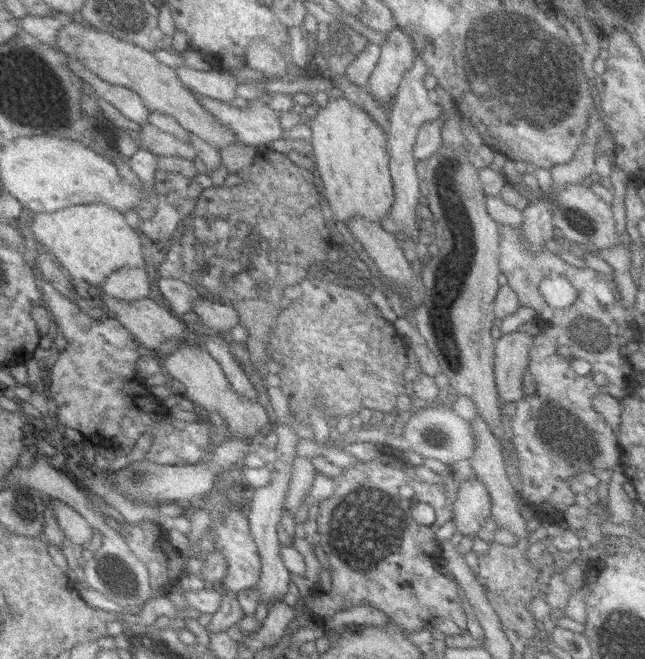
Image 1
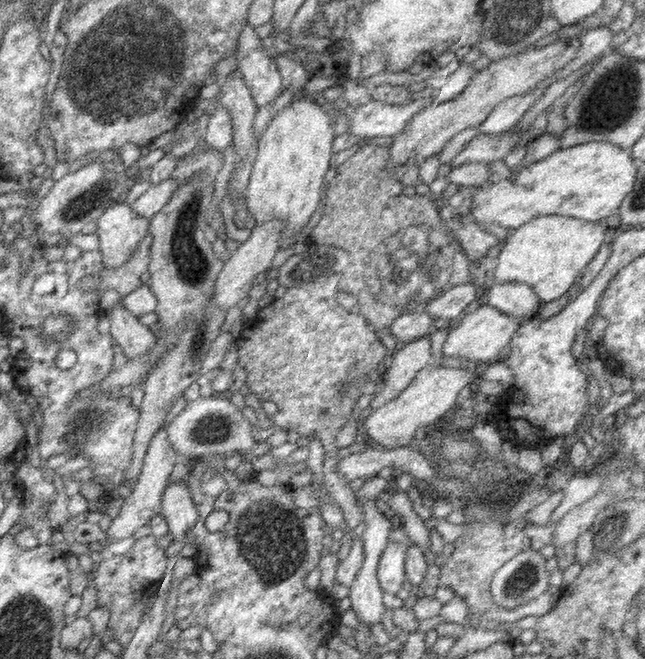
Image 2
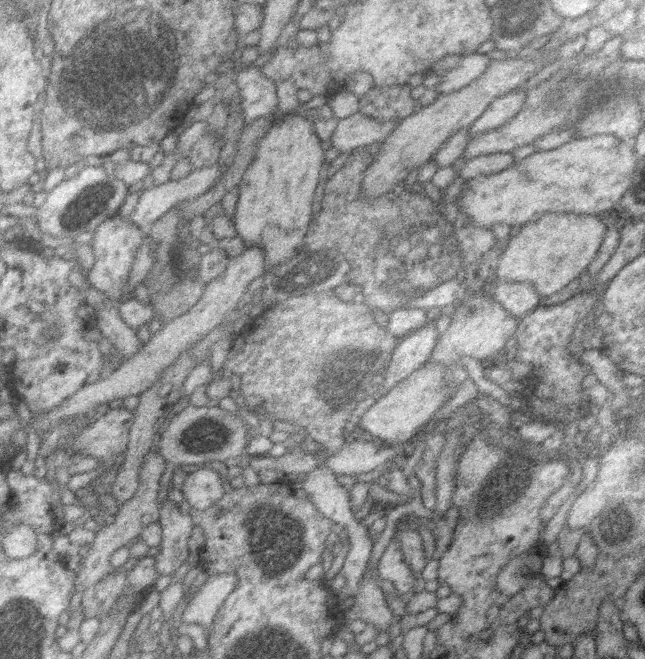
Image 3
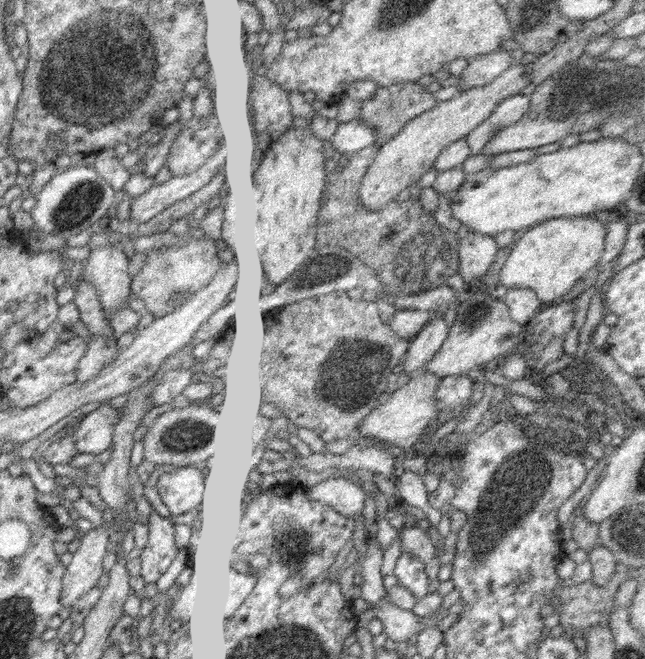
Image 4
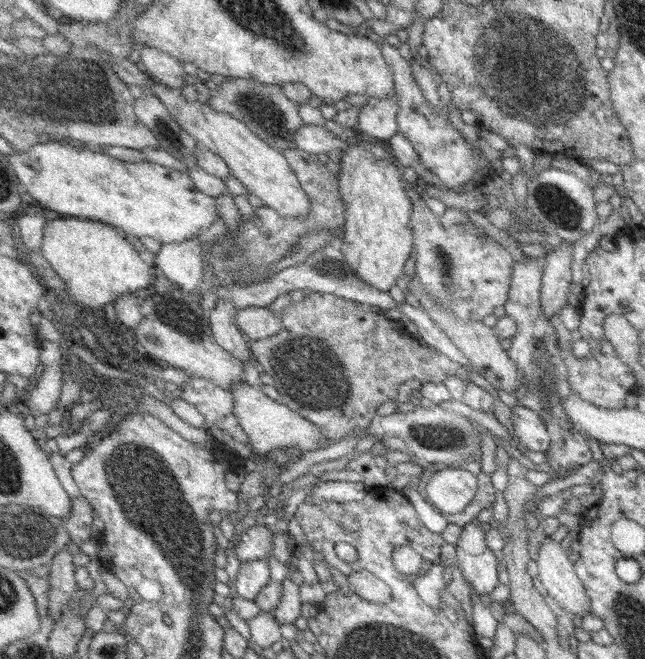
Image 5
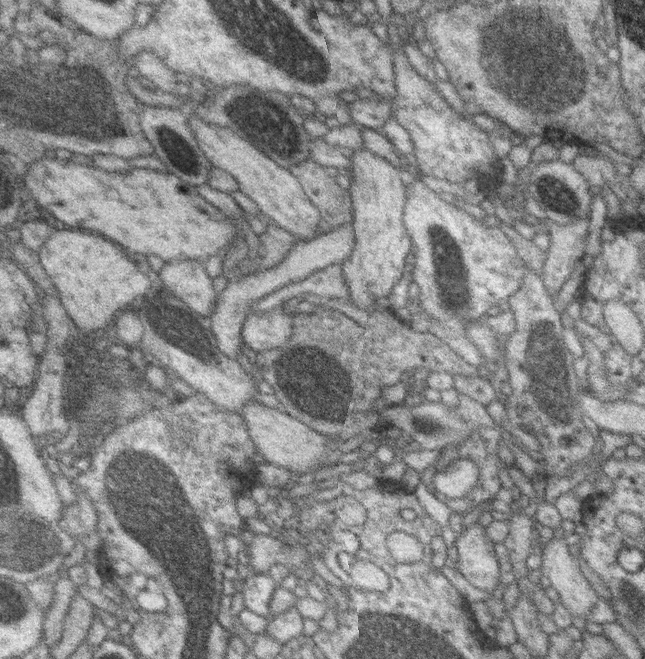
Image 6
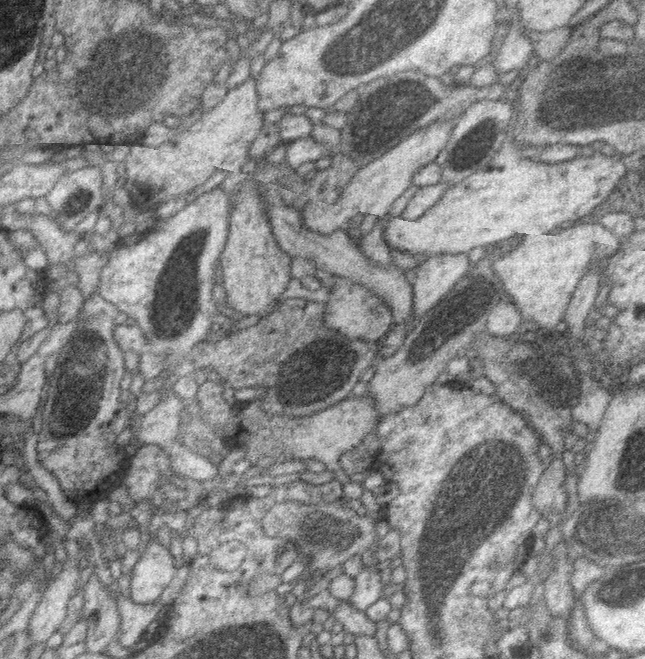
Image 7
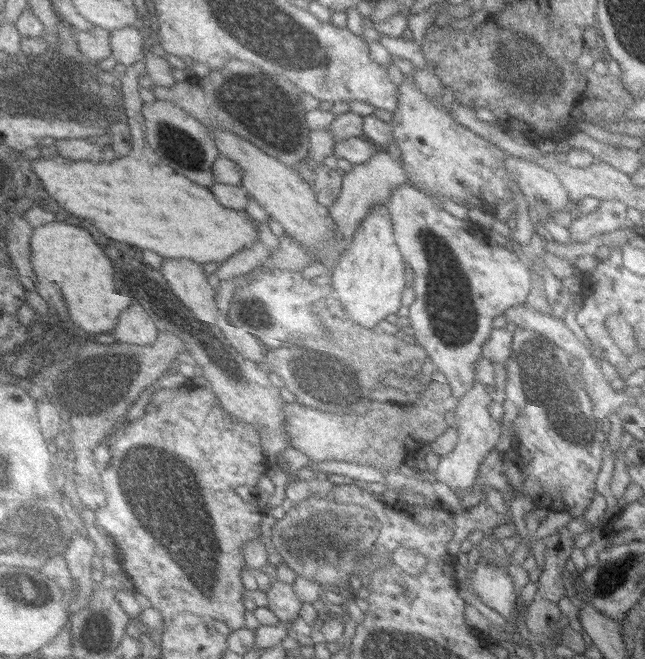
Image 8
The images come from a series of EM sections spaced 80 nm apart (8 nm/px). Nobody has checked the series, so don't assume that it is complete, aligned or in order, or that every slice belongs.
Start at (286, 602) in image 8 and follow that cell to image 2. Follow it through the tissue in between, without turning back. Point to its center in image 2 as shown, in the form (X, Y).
(389, 574)

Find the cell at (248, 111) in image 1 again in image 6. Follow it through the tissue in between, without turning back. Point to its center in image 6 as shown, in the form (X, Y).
(350, 136)

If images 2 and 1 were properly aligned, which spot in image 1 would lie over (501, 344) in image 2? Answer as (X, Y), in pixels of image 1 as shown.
(138, 336)

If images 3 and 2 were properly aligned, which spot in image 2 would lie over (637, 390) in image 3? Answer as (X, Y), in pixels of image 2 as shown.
(632, 398)

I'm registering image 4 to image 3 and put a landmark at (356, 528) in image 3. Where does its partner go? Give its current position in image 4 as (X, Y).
(373, 528)

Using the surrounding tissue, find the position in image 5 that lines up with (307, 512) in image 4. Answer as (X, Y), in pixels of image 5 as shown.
(355, 512)

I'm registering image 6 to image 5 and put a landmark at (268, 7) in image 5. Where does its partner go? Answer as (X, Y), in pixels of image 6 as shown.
(269, 18)

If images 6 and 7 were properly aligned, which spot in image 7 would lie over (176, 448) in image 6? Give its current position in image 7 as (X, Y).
(457, 435)

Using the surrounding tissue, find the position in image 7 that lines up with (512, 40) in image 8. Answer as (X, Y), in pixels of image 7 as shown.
(135, 44)

